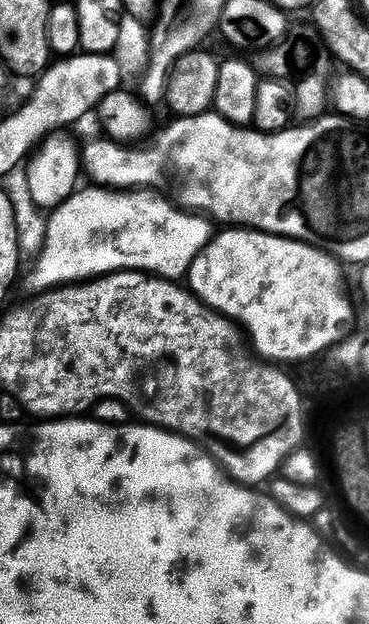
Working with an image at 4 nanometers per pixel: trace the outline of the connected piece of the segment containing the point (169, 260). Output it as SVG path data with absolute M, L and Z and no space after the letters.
M96 185L90 188L90 191L75 190L69 199L52 209L43 228L45 244L25 279L29 293L51 291L55 287L114 275L117 271L139 271L158 279L181 281L188 276L197 256L211 242L208 218L181 210L152 189L106 189Z

